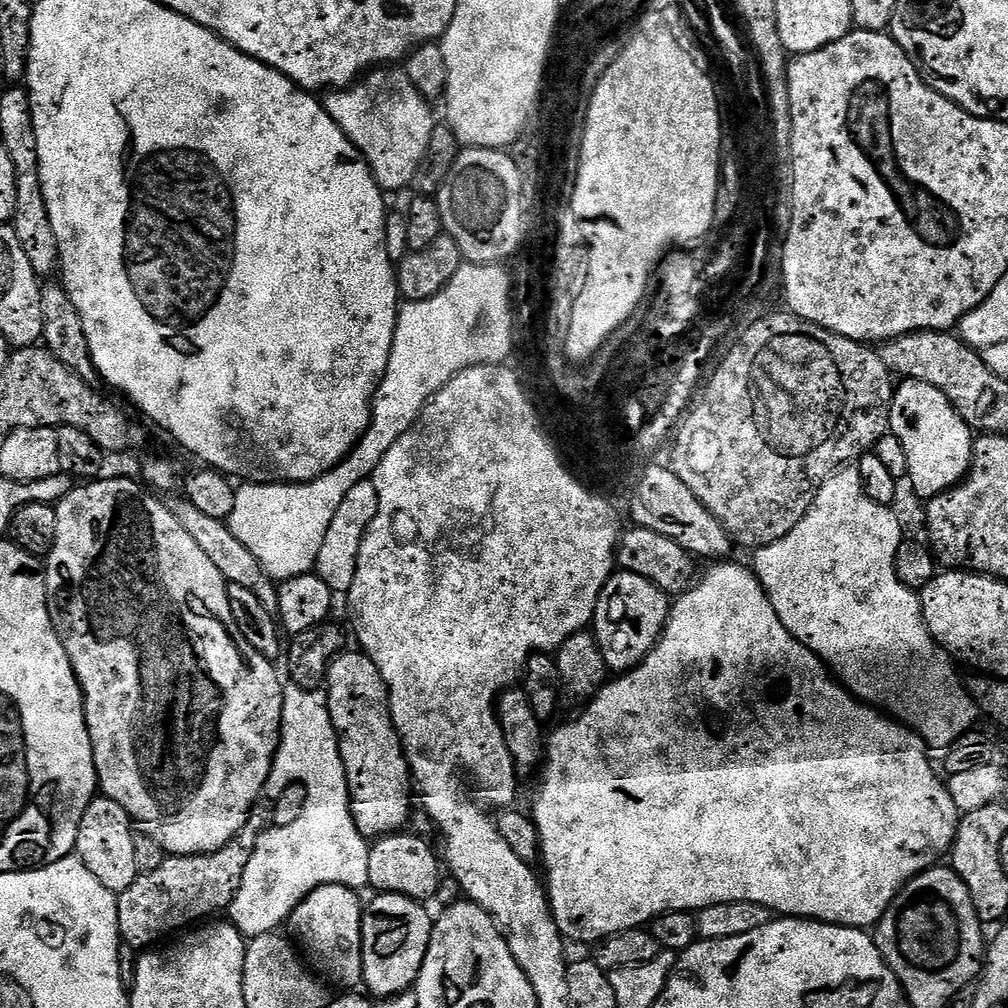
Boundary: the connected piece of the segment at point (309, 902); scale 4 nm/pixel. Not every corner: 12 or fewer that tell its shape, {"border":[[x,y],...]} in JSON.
{"border":[[318,886],[292,911],[307,963],[344,990],[364,983],[362,900]]}

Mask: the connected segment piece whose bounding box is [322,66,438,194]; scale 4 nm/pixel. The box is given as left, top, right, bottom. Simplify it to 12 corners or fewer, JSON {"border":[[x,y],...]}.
{"border":[[400,66],[323,97],[385,193],[438,123]]}

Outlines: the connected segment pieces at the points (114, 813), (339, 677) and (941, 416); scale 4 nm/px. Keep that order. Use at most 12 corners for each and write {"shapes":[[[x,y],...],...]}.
{"shapes":[[[97,795],[75,855],[114,893],[134,886],[134,821]],[[363,651],[328,665],[328,709],[364,837],[409,827],[414,781]],[[905,379],[888,427],[927,502],[968,475],[974,432],[942,390]]]}

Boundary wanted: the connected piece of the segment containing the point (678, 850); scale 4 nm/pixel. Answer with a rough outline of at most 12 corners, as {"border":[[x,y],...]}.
{"border":[[713,563],[547,733],[565,941],[872,930],[960,825],[922,737]]}

